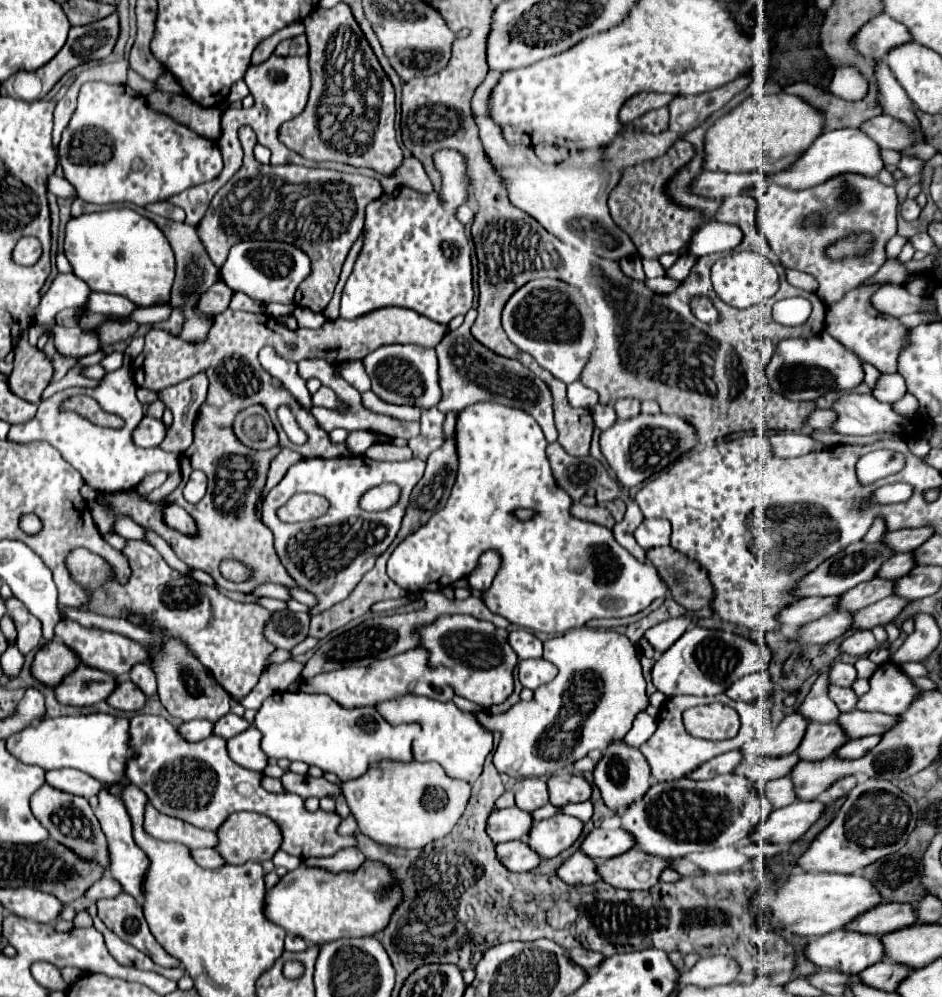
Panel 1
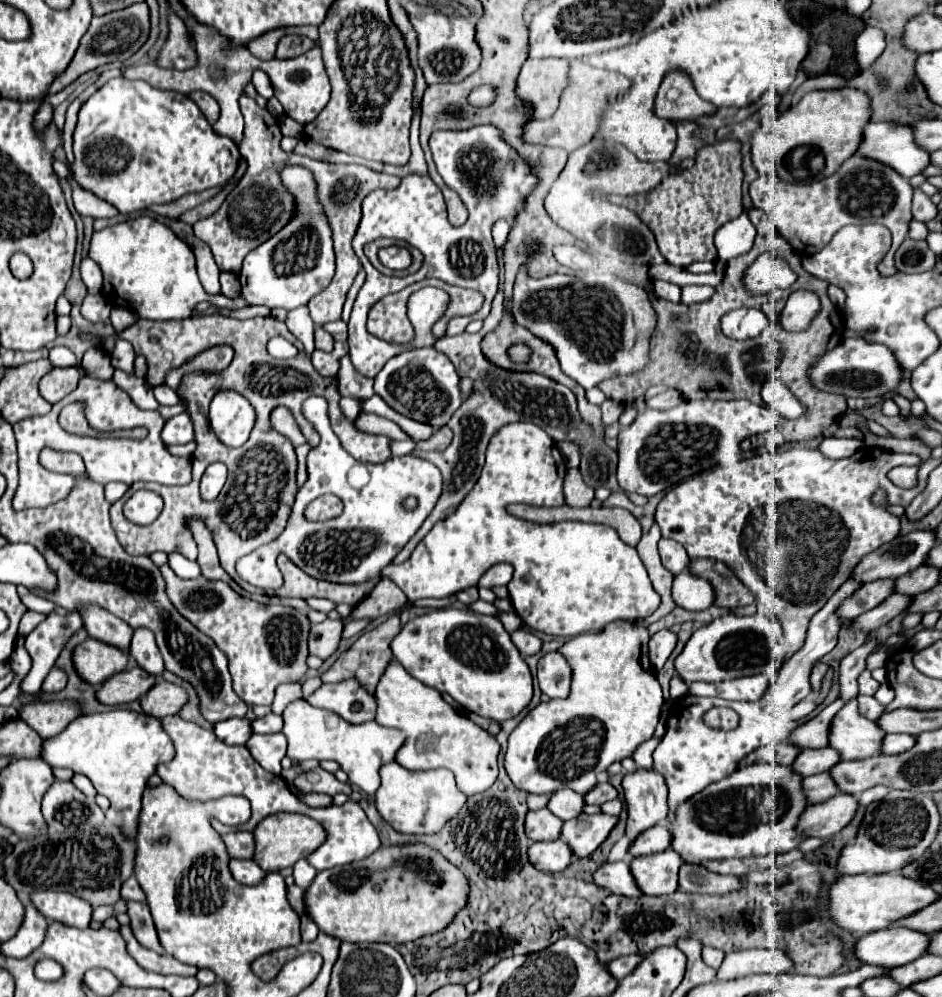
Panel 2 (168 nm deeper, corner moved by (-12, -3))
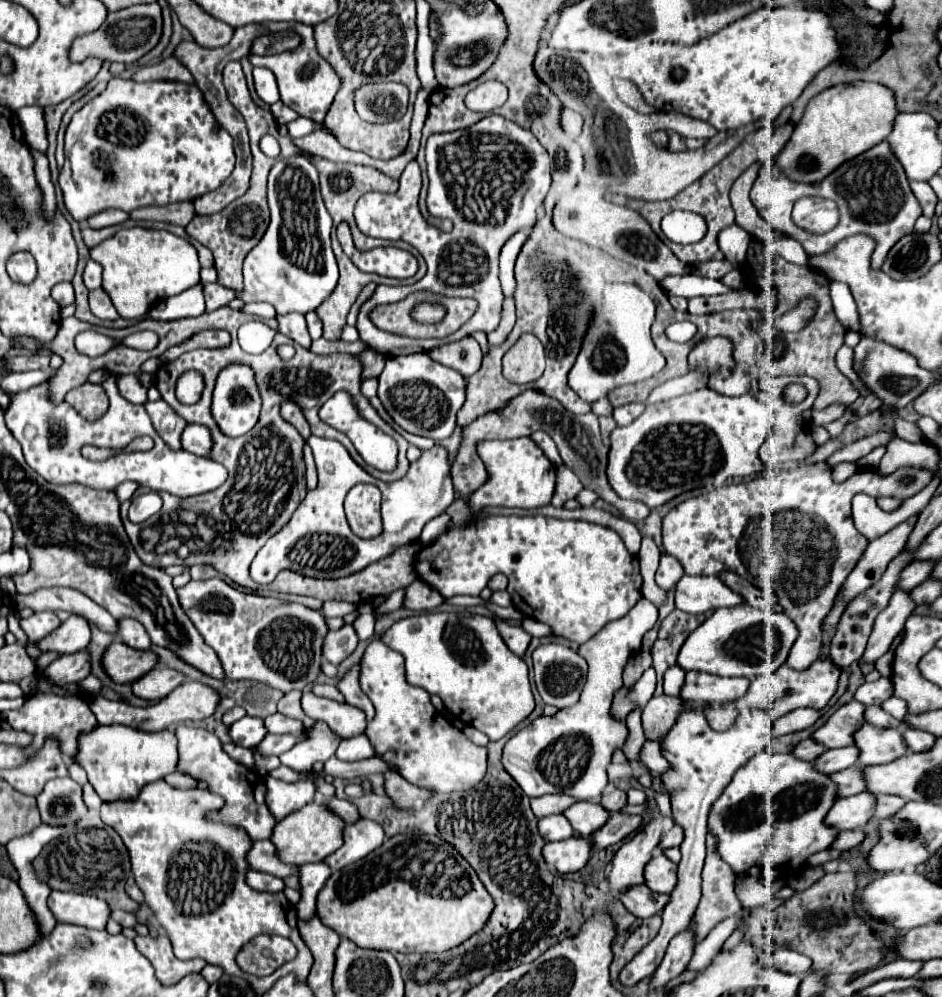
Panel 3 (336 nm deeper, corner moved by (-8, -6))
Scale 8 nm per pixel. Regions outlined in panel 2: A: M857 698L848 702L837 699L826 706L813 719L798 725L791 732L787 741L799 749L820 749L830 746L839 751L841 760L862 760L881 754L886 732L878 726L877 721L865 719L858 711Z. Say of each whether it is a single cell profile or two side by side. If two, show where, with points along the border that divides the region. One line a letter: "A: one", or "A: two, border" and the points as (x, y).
A: two, border (845, 702), (830, 724), (829, 745)

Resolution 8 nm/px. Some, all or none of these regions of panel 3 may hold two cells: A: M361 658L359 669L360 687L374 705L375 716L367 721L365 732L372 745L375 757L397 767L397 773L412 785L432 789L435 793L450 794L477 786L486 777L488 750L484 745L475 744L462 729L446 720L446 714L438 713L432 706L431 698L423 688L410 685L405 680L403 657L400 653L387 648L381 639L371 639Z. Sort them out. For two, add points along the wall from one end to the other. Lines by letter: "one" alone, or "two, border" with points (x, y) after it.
A: one

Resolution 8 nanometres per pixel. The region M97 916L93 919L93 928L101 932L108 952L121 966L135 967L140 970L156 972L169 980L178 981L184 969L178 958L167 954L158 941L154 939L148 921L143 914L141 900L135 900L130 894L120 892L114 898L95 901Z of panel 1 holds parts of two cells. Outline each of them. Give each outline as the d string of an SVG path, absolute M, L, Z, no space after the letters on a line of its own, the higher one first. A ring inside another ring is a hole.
M120 892L114 898L95 902L98 909L97 916L121 940L147 954L159 966L173 969L182 967L180 960L167 954L154 939L148 921L144 917L141 900L135 900L130 894Z
M94 917L93 928L101 932L108 952L110 952L110 955L112 955L121 966L156 972L172 981L178 981L182 978L184 973L183 967L173 969L159 966L153 962L147 954L143 954L140 950L137 950L137 948L134 948L131 944L127 944L124 940L121 940L119 936L116 936L114 932L110 931L110 929L104 925L99 917Z

